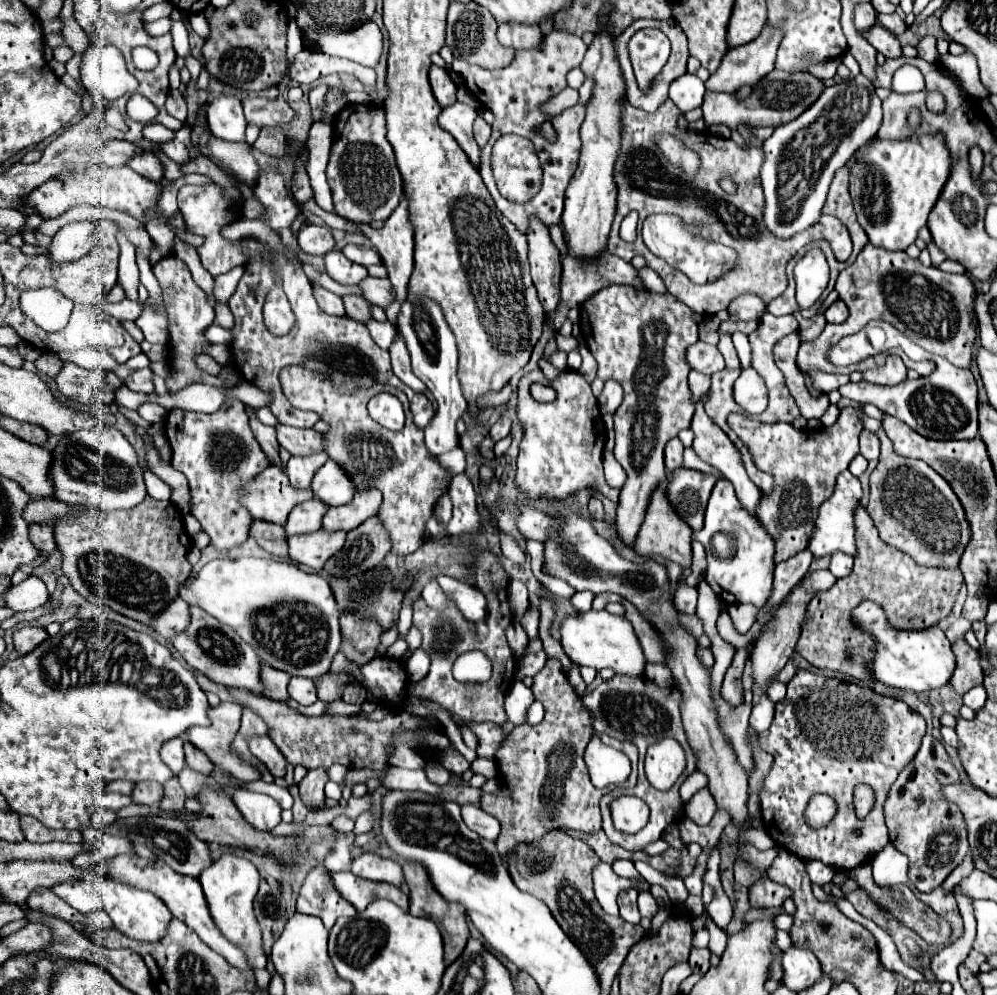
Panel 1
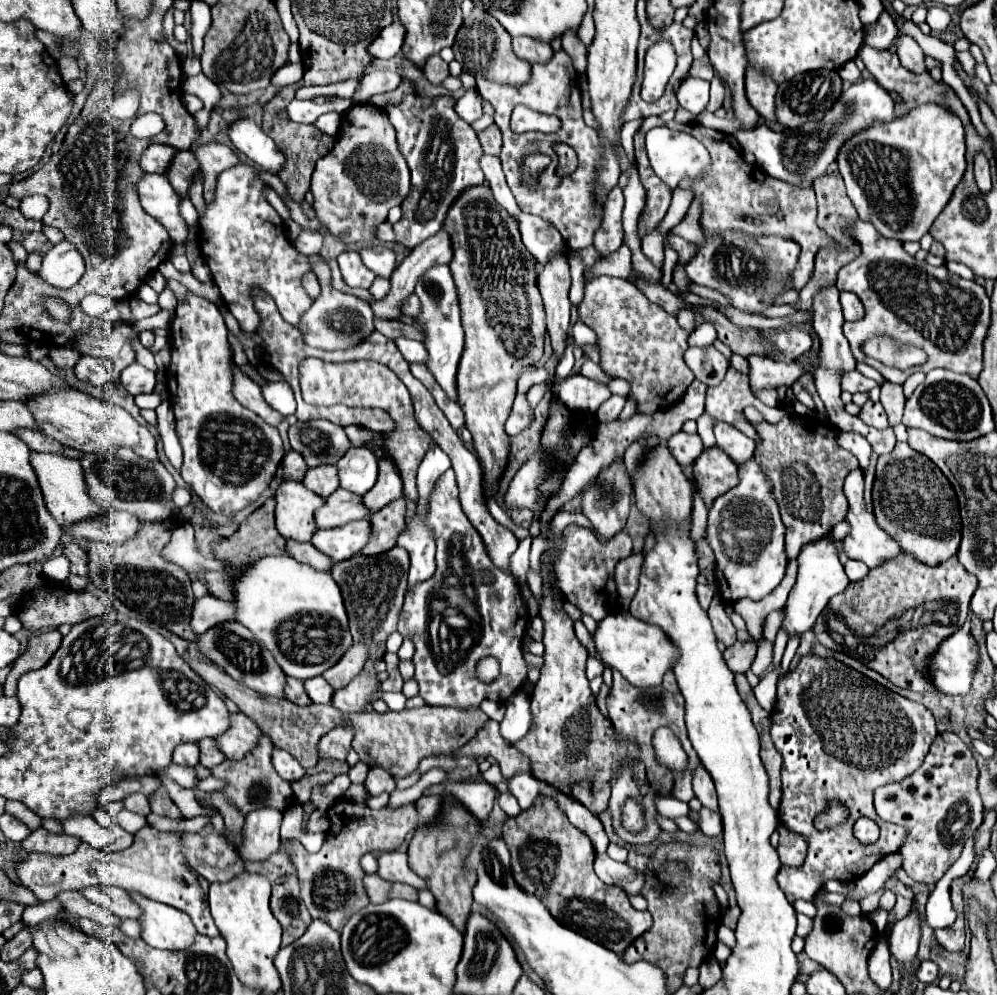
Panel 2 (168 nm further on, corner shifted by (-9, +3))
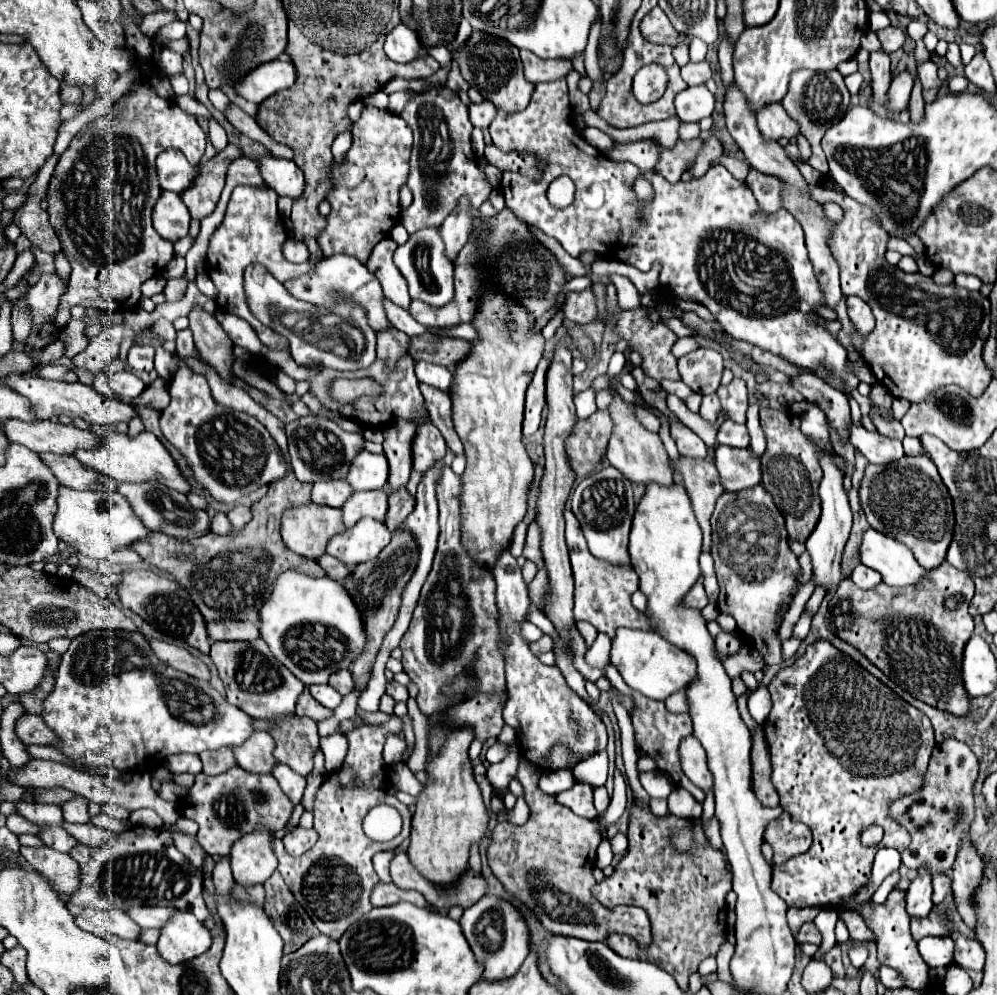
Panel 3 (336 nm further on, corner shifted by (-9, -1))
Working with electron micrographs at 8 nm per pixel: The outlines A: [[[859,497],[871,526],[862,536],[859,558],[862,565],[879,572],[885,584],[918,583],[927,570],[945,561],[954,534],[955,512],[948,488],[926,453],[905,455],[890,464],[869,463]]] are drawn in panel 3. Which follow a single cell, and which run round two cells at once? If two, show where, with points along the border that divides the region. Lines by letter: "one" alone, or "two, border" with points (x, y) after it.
A: two, border (871, 529), (885, 533), (900, 541), (926, 570)

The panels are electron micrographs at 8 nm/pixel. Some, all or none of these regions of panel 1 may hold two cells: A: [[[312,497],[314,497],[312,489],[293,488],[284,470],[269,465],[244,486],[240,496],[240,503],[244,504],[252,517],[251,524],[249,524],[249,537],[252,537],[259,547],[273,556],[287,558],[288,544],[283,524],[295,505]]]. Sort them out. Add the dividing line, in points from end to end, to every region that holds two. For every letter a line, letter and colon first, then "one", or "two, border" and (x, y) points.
A: two, border (252, 518), (267, 520), (282, 526)

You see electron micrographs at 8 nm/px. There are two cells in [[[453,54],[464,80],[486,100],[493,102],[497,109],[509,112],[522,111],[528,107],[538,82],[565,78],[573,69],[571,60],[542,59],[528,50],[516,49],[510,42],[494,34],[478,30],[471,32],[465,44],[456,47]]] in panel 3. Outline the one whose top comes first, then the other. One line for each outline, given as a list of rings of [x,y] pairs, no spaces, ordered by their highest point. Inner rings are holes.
[[[475,30],[464,45],[455,48],[453,54],[464,80],[486,100],[493,102],[497,109],[514,112],[528,107],[535,85],[526,80],[519,49],[510,45],[510,42],[494,34]]]
[[[519,50],[519,55],[526,80],[532,82],[532,85],[565,78],[573,69],[571,60],[542,59],[528,50]]]

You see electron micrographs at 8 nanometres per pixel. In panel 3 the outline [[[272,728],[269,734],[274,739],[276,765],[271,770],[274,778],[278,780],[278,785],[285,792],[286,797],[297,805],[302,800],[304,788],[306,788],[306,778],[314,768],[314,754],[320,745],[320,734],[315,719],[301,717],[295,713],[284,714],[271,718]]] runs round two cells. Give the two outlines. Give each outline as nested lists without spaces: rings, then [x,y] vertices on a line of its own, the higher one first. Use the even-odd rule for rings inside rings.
[[[295,713],[271,718],[269,734],[274,739],[274,757],[294,772],[307,777],[314,768],[314,754],[320,745],[315,719]]]
[[[276,763],[271,773],[278,780],[278,785],[285,792],[286,797],[295,805],[300,803],[306,788],[306,778],[282,763]]]

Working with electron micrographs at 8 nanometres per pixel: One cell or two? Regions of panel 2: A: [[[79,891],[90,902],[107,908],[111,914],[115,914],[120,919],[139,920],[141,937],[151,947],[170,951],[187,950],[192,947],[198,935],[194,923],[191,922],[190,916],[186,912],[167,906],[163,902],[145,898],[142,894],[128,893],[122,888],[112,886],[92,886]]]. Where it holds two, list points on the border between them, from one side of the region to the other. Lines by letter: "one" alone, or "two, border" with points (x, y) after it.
A: two, border (129, 893), (142, 912), (139, 919)

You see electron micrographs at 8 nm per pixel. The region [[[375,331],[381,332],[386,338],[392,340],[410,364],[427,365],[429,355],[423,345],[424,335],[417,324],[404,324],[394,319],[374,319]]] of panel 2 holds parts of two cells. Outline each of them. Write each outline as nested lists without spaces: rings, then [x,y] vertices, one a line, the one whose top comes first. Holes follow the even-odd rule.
[[[374,319],[375,331],[381,332],[386,338],[394,341],[400,337],[406,337],[417,340],[417,342],[423,343],[424,335],[421,330],[417,327],[417,324],[411,325],[404,324],[394,319]]]
[[[406,337],[394,339],[393,342],[402,353],[402,357],[410,364],[417,363],[427,365],[429,355],[423,343]]]

